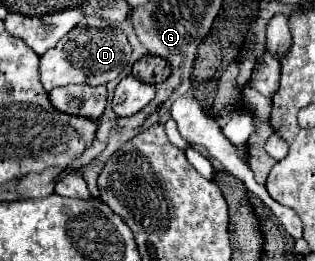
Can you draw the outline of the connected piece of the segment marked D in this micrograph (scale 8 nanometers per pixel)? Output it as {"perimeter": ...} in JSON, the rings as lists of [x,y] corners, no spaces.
{"perimeter":[[[87,16],[83,24],[75,26],[67,36],[63,36],[57,42],[53,50],[41,56],[39,76],[47,92],[67,84],[89,84],[89,86],[107,84],[121,74],[121,70],[129,64],[129,58],[131,58],[131,46],[125,34],[97,16]]]}

